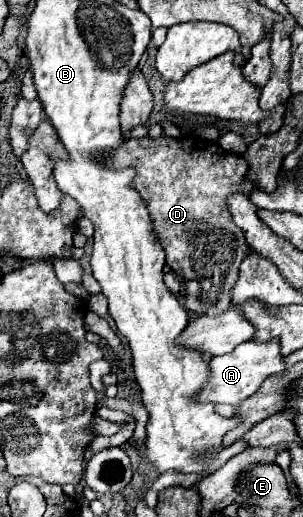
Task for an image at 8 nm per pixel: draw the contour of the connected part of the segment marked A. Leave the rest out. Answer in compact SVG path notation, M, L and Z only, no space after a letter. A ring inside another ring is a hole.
M272 339L272 341L266 341L266 343L244 341L232 353L212 357L208 367L210 367L210 379L208 379L208 385L200 391L198 399L206 401L206 403L230 403L230 405L236 405L236 403L248 399L252 393L256 393L256 389L262 385L262 381L268 375L282 373L286 369L286 363L284 363L284 357L280 357L278 341Z

